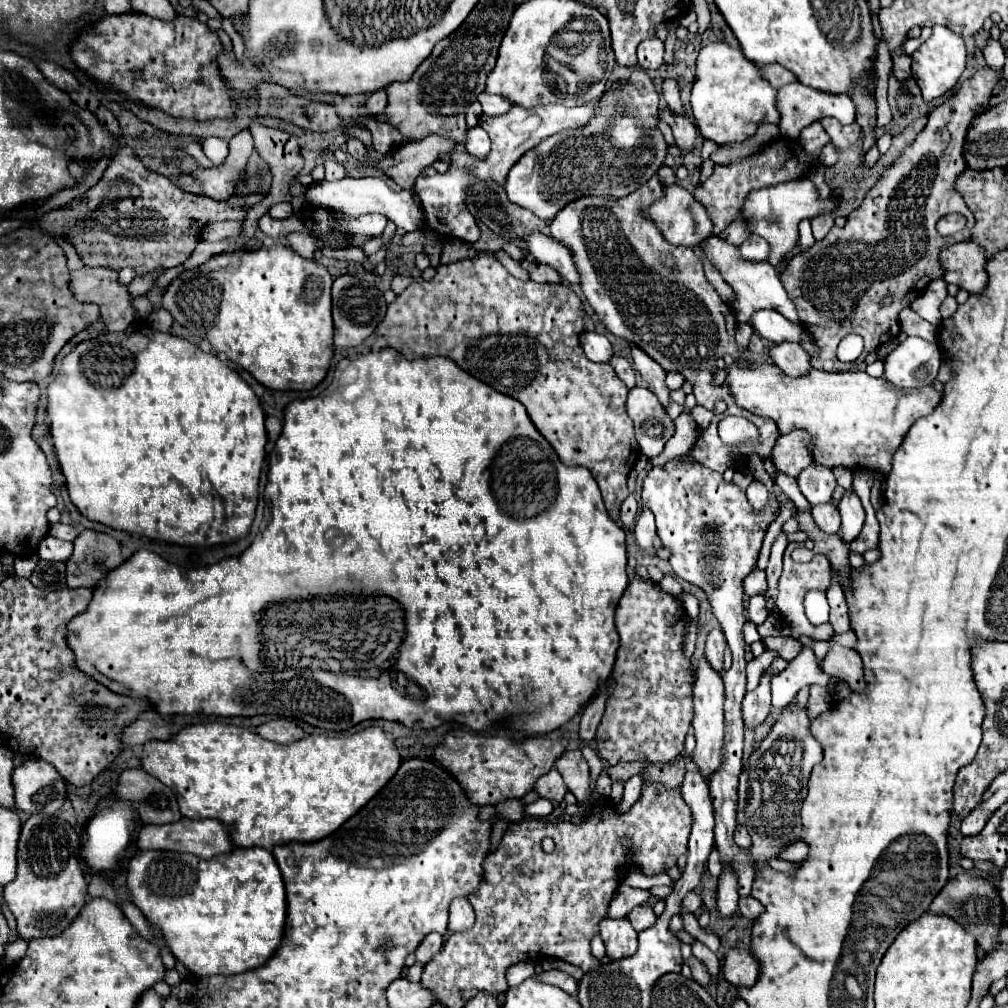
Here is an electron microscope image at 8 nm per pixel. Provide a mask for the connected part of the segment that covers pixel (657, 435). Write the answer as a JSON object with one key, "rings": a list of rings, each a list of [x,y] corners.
{"rings":[[[646,387],[628,389],[626,411],[634,421],[636,441],[646,457],[656,457],[662,453],[664,443],[674,433],[674,423],[658,403],[656,395]]]}

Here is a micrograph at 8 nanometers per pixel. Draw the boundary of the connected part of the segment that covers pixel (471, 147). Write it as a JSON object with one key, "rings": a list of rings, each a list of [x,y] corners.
{"rings":[[[478,125],[472,127],[472,129],[468,129],[466,151],[470,155],[474,155],[476,159],[486,159],[488,153],[490,153],[490,139],[488,139],[488,135]]]}

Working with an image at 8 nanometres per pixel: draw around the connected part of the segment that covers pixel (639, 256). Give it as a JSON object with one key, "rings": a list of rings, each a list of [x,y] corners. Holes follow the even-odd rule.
{"rings":[[[654,175],[648,183],[644,183],[634,193],[614,199],[614,197],[580,197],[570,201],[566,207],[556,213],[550,221],[550,235],[560,243],[566,243],[570,251],[574,251],[574,263],[578,263],[578,271],[582,271],[582,291],[596,311],[598,319],[606,325],[606,329],[636,347],[648,353],[664,371],[676,371],[686,381],[692,383],[698,405],[708,411],[714,409],[716,399],[724,399],[728,403],[726,413],[714,415],[706,429],[700,429],[692,449],[686,459],[700,463],[714,471],[734,469],[740,459],[736,455],[758,455],[766,459],[778,439],[778,427],[772,419],[754,415],[748,409],[736,405],[734,395],[730,393],[730,385],[714,385],[714,373],[718,369],[718,359],[726,355],[734,357],[734,363],[740,367],[752,365],[750,351],[742,349],[736,343],[736,317],[728,303],[724,303],[716,289],[704,277],[704,269],[700,259],[694,255],[690,247],[666,243],[664,235],[656,227],[656,223],[646,215],[648,207],[664,195],[664,185],[658,175]],[[654,251],[672,251],[674,259],[678,259],[678,267],[682,271],[666,271],[660,267],[658,259],[654,259]],[[724,415],[742,415],[750,419],[760,431],[760,443],[728,447],[720,441],[716,427]]]}

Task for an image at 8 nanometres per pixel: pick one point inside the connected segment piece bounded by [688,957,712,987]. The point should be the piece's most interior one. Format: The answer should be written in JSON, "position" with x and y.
{"position":[699,972]}

